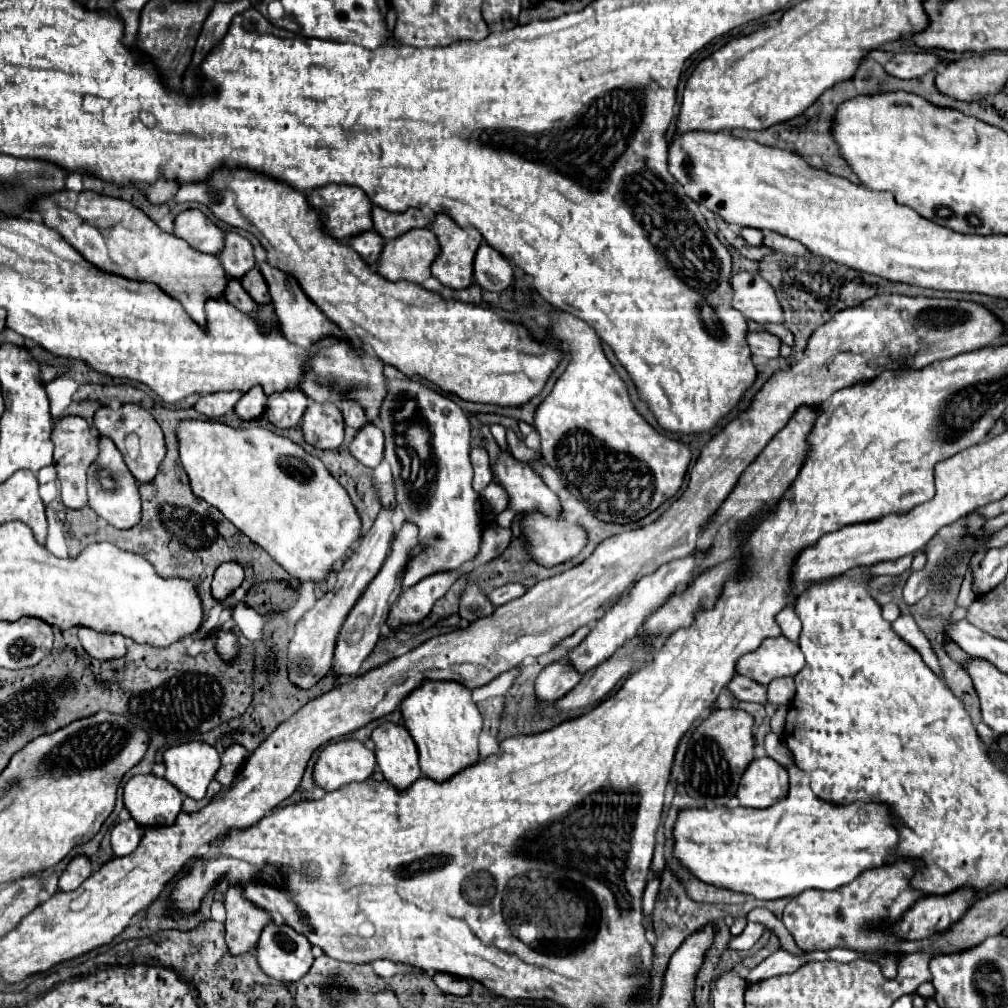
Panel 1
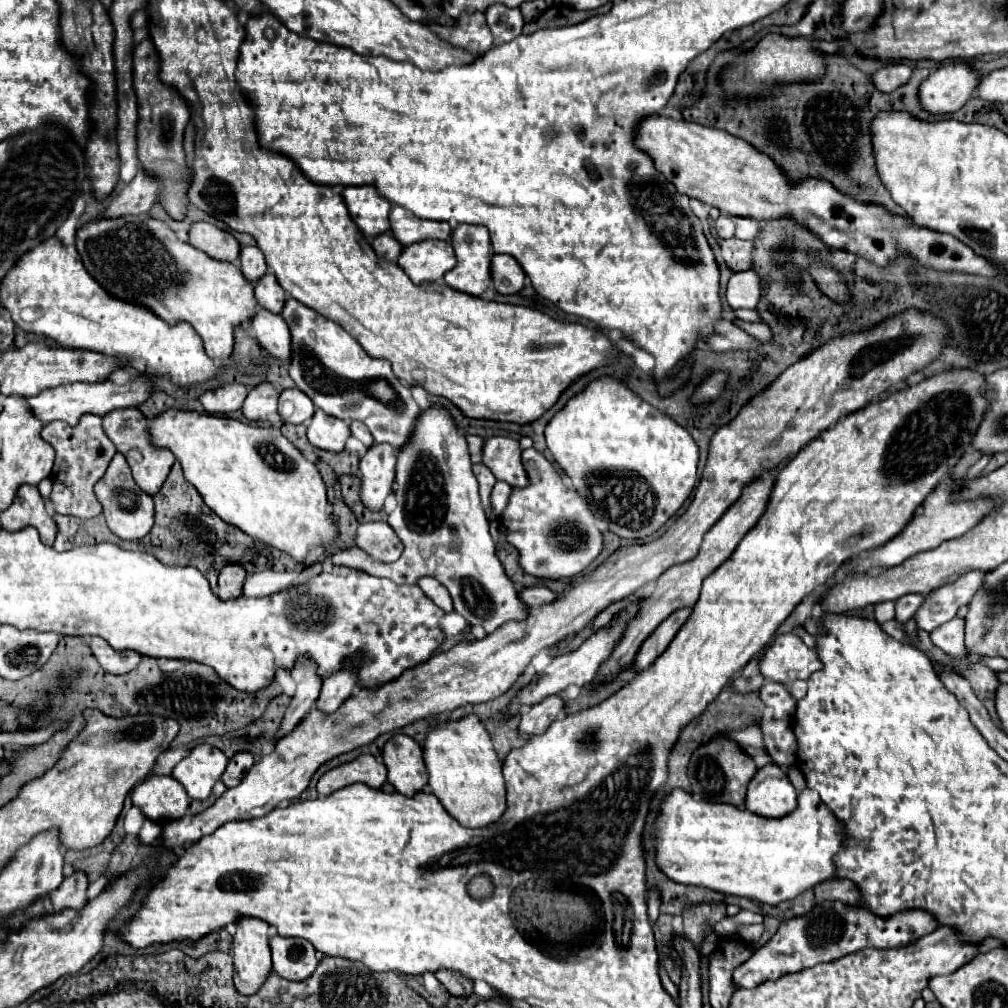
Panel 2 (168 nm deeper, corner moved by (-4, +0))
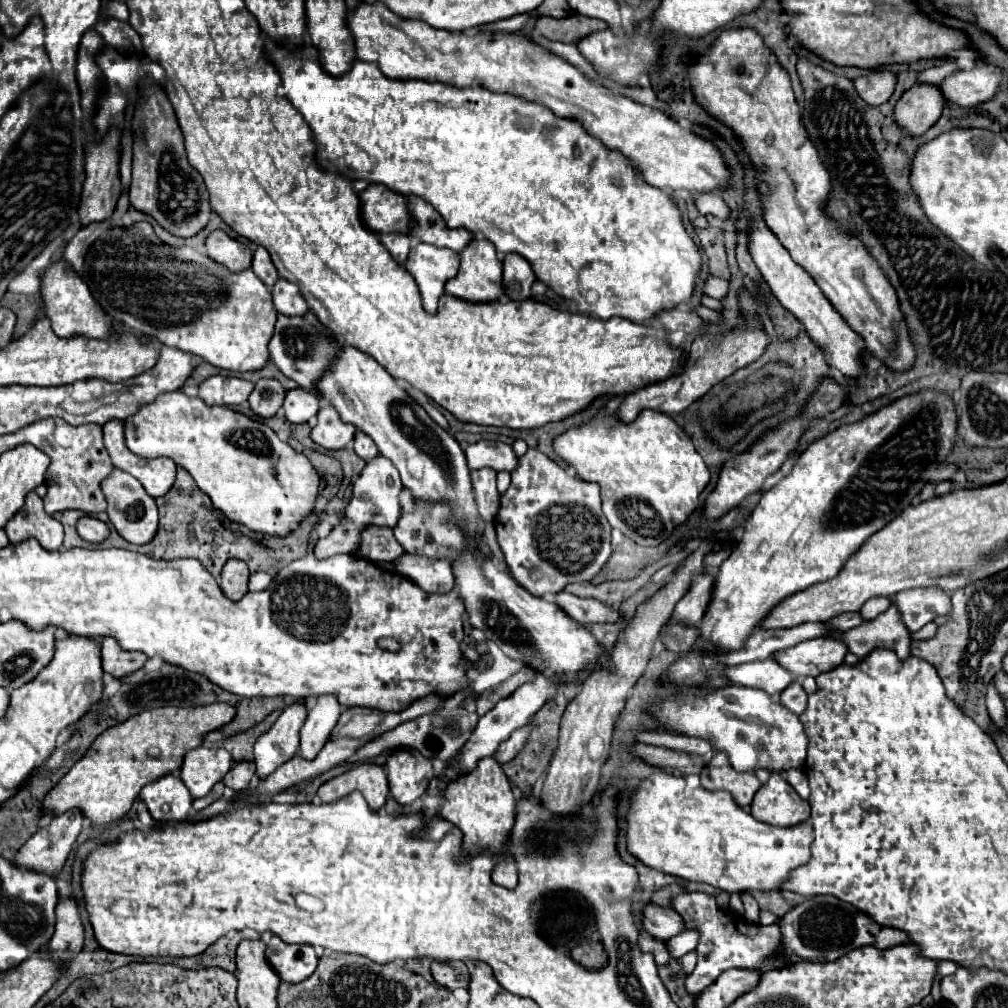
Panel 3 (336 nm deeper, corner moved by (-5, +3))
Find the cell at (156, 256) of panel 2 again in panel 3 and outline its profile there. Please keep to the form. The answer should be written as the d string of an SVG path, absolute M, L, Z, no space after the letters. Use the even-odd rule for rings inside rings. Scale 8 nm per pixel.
M140 222L140 226L130 228L108 230L106 240L94 242L86 254L82 278L102 310L140 336L152 336L164 346L190 352L204 358L212 366L232 372L260 370L270 360L268 342L278 316L272 304L270 288L264 286L252 270L232 274L228 268L188 246L178 250L162 244L148 222Z

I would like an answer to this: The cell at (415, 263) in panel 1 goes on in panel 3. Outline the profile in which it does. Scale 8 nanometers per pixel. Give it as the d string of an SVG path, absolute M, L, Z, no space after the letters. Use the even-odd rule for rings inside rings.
M420 242L410 250L408 262L404 266L420 288L422 306L426 312L436 314L438 298L444 294L444 284L456 276L458 262L460 256L448 248Z

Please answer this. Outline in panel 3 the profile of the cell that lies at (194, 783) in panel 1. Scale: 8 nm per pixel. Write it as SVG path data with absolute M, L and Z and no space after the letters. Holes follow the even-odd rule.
M194 748L184 756L180 770L182 782L188 786L194 798L206 796L216 782L220 782L232 768L232 756L224 748Z

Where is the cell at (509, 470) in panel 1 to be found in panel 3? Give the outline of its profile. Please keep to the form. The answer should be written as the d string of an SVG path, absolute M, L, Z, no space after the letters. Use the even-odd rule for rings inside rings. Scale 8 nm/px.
M480 440L476 444L470 444L466 448L466 460L470 470L480 470L488 466L496 472L500 470L512 472L518 464L518 458L512 452L512 446L504 442L494 442L494 440Z

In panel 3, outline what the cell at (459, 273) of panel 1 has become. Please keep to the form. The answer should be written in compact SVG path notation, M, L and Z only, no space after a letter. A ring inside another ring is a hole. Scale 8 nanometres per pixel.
M474 236L472 244L460 252L460 270L454 280L446 282L446 294L470 302L500 300L504 296L502 262L488 240Z

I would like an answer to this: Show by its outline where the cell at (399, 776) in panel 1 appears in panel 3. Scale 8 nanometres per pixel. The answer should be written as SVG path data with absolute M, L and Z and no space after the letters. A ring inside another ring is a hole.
M394 752L386 762L386 774L390 784L390 796L400 804L408 806L410 802L418 800L426 788L428 782L434 776L432 762L418 752Z

